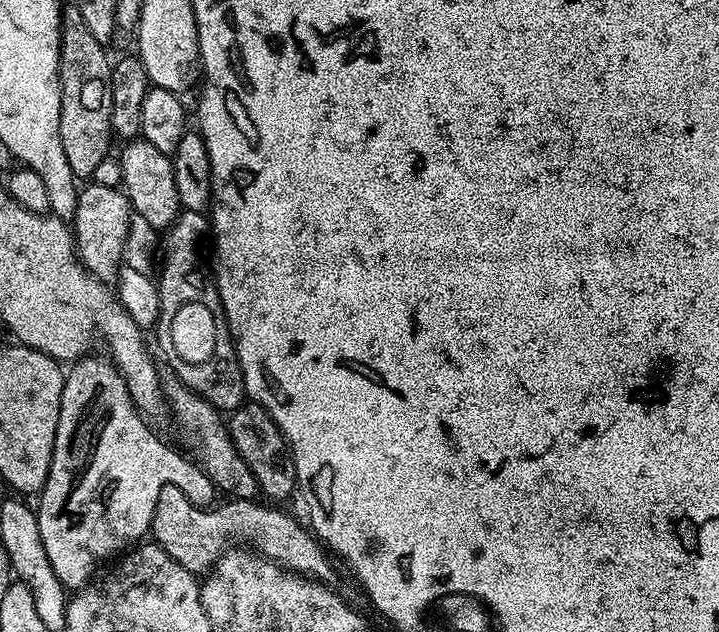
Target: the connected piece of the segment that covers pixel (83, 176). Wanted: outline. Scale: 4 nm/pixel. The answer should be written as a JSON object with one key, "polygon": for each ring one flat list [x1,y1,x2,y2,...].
{"polygon":[[65,7,60,14,60,141,62,142,62,150,66,150,66,162,70,162,70,170,76,176,77,181,91,181,94,169,102,162,102,158,106,158,113,151,112,140,114,141,114,133,111,126,111,78,113,65,108,62,108,56,104,53,105,45,98,38,94,38,94,34,90,34,90,29,86,26,85,20,82,19,79,7]]}

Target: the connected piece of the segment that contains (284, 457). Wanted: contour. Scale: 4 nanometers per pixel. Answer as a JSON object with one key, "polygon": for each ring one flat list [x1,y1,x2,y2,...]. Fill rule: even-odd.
{"polygon":[[252,401,240,405,227,419,228,436,238,454,247,463,251,473,254,474,257,489,274,502,284,502,292,492,297,489,296,468,287,449,284,436,280,428,270,418,269,414,260,404]]}

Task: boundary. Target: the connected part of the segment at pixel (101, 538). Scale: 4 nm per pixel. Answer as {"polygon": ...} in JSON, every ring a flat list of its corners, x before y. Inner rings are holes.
{"polygon":[[85,354,75,361,67,369,64,377,64,385,62,386,62,406,58,414,58,430,54,438,54,454,50,458,50,474,46,478,44,488,38,493,40,505,35,505,34,511,38,518,38,530,42,534,42,546,46,546,46,558,50,558,50,566,54,568,54,574,58,576,58,582,65,589,79,590,93,579,96,567,103,560,111,558,115,552,123,553,125,550,131,549,137,542,143,541,149,535,152,519,154,518,154,510,158,506,158,494,162,494,162,486,167,484,187,485,187,480,205,479,204,469,192,464,188,460,183,460,178,453,174,452,170,445,163,444,154,433,148,429,145,417,136,409,136,404,128,394,126,382,120,377,120,371,116,369,116,365,112,363,107,355,92,356,93,354]]}

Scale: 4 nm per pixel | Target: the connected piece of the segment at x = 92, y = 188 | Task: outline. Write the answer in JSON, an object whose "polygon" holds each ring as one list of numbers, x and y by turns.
{"polygon":[[88,182,76,193,76,212,70,221,76,255,87,272,106,285,115,285,116,277,120,275,128,223,132,215,134,213,128,198,120,188,98,186]]}

